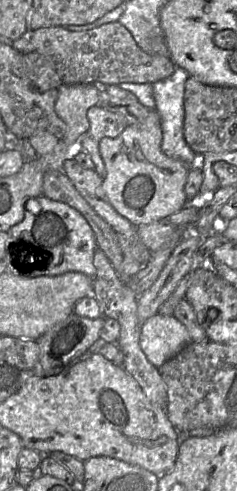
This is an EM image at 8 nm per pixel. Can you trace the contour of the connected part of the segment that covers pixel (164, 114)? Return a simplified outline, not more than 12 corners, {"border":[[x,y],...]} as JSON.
{"border":[[176,66],[152,84],[161,150],[188,166],[196,154],[183,133],[185,82]]}

